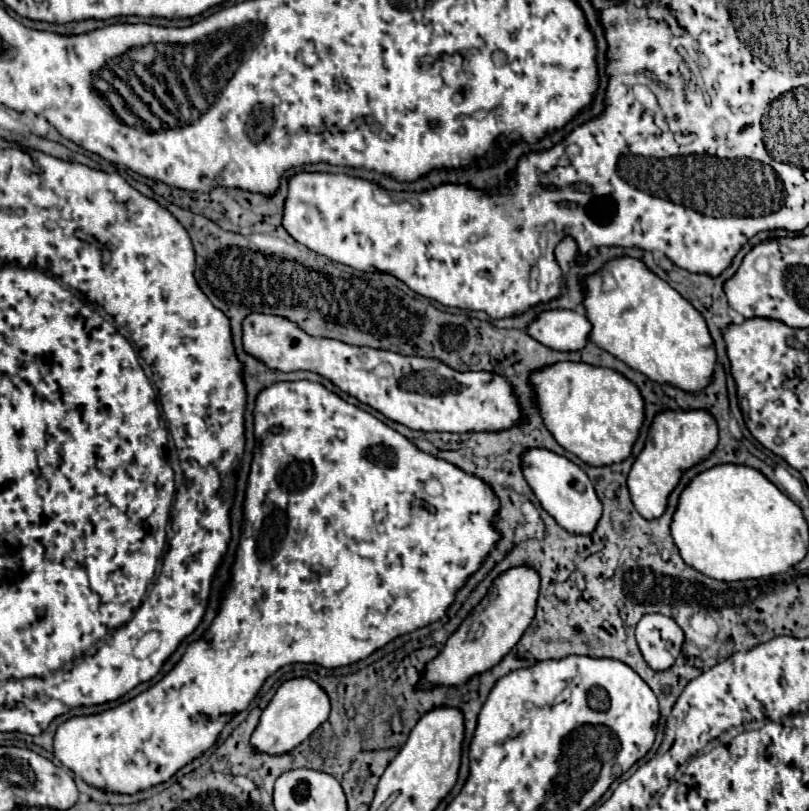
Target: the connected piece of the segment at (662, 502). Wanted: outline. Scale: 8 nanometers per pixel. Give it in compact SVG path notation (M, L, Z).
M694 410L694 412L662 412L654 418L654 424L648 434L648 442L640 456L636 458L630 476L628 476L628 488L632 502L640 516L646 520L660 518L666 512L668 496L680 482L682 474L706 460L718 444L718 428L714 424L714 418L706 410Z

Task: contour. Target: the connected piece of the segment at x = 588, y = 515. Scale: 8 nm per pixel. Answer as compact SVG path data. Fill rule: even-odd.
M532 448L522 458L522 472L526 482L542 502L542 508L570 534L592 534L602 516L602 502L580 466L568 458L544 448Z

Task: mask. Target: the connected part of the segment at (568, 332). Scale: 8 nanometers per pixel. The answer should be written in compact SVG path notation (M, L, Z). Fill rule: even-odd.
M548 310L542 312L526 332L552 350L578 352L590 342L590 330L592 324L584 312Z

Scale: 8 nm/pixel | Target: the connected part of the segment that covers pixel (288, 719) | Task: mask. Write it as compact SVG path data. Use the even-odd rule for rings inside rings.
M292 678L278 688L270 704L264 708L260 722L252 732L250 746L258 754L272 754L272 756L288 754L296 746L300 746L322 722L326 722L328 714L330 714L328 694L310 678Z

